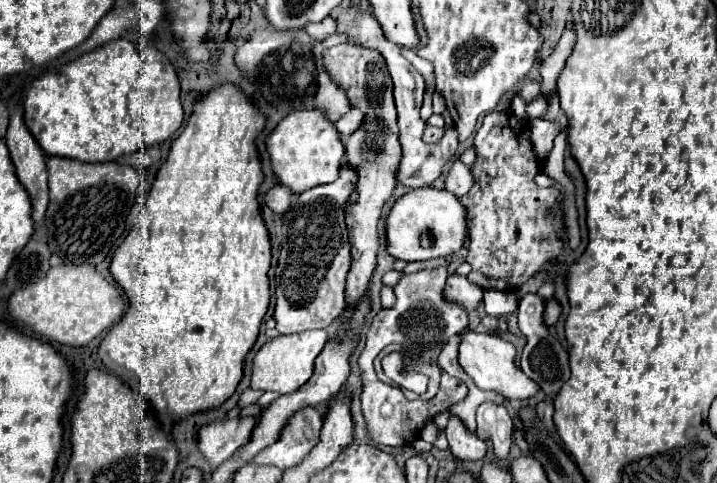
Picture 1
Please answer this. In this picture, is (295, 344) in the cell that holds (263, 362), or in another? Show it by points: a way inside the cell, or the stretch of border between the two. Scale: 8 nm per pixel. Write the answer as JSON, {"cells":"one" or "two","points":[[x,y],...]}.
{"cells":"one","points":[[278,348]]}

